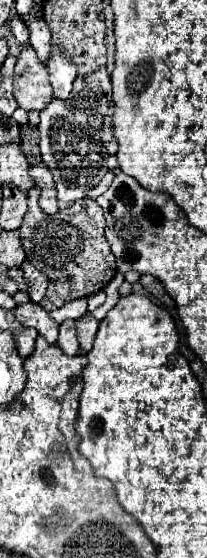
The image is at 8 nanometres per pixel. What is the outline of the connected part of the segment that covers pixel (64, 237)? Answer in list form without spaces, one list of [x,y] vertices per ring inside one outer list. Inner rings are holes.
[[[37,186],[31,188],[27,196],[29,196],[29,208],[19,228],[19,234],[21,234],[21,244],[25,248],[27,260],[39,272],[45,272],[45,276],[49,276],[47,294],[39,302],[43,310],[51,312],[71,300],[87,298],[101,292],[117,272],[115,256],[103,234],[105,216],[101,212],[101,206],[95,204],[93,198],[83,198],[59,210],[57,214],[49,216],[37,204],[39,200]]]

